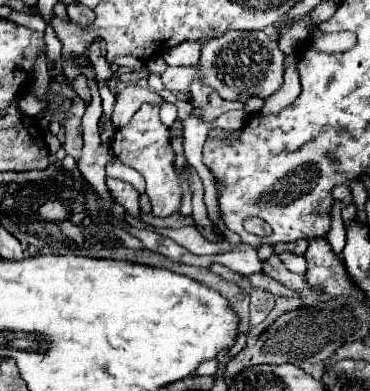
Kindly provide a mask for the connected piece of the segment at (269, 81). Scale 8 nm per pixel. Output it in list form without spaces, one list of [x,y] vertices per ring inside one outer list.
[[[230,30],[218,38],[204,42],[202,56],[198,64],[192,66],[174,66],[162,74],[166,90],[186,92],[194,80],[200,80],[204,86],[210,86],[226,100],[246,102],[250,96],[268,98],[282,86],[284,74],[284,52],[278,48],[278,42],[272,40],[266,32],[248,32],[248,30]]]

